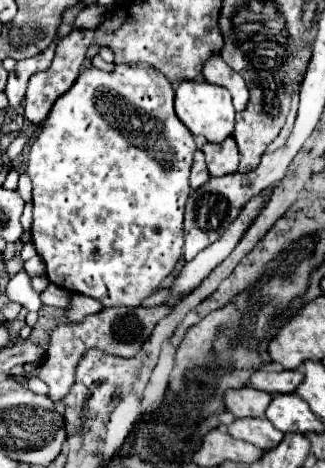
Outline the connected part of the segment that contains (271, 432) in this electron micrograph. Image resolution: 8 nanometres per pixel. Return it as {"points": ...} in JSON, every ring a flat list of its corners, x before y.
{"points":[[266,417,236,419,232,425,226,427,226,431,228,431,234,439,248,441,248,443,260,447,262,451,274,449,274,447,284,439,284,433,278,431,276,427,272,427,272,423,268,423]]}

